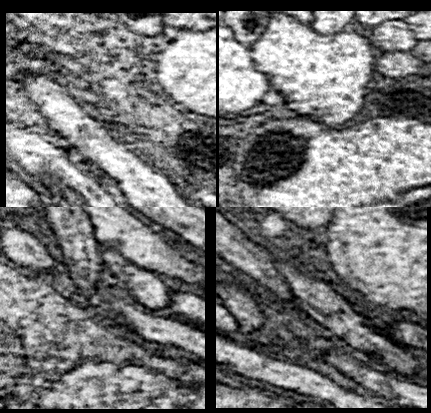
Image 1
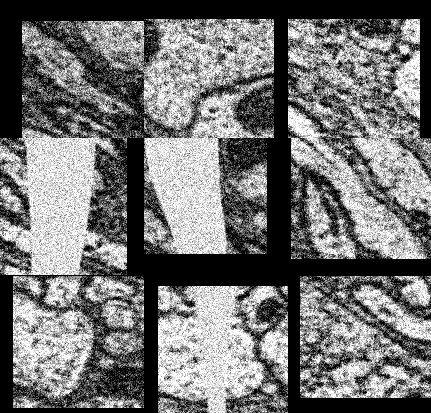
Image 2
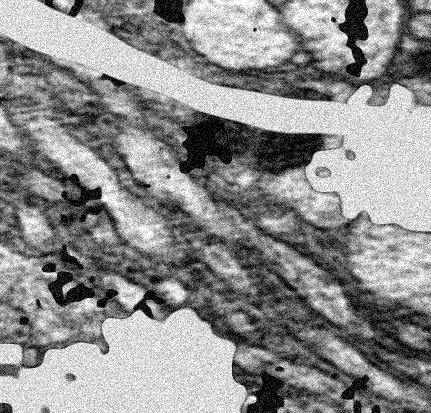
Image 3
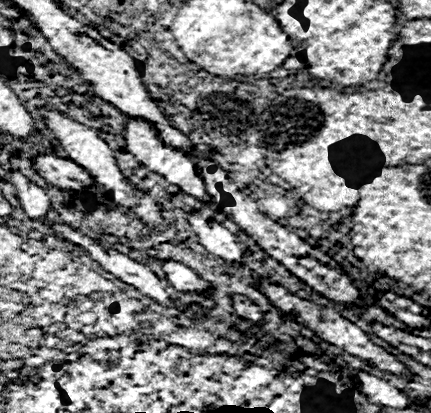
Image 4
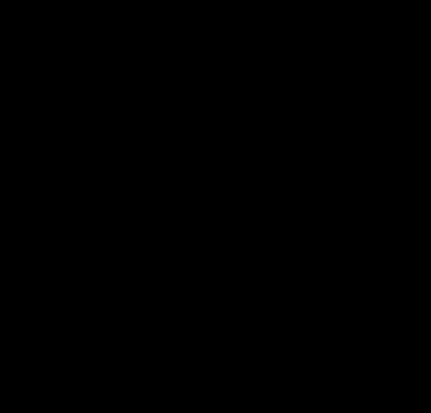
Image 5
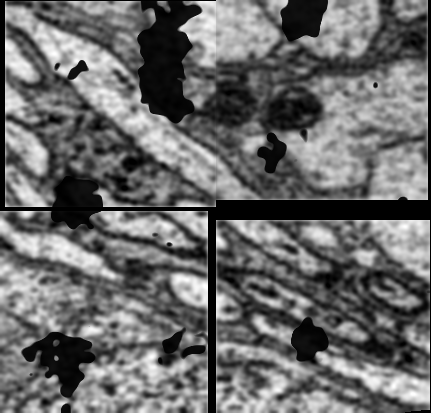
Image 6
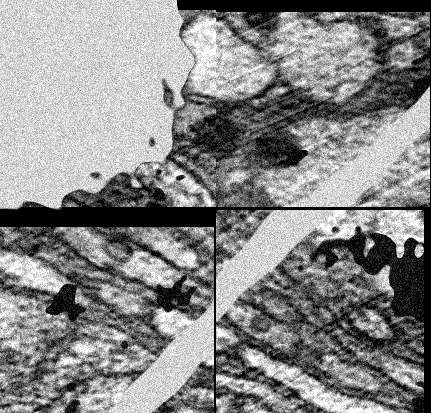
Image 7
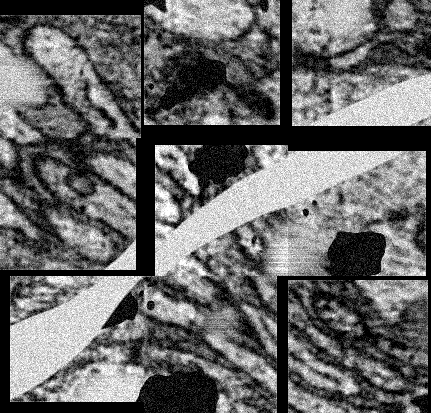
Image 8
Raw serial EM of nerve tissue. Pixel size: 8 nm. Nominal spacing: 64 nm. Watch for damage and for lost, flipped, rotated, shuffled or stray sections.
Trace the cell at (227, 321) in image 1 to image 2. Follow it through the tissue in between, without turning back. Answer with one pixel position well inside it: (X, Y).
(4, 195)

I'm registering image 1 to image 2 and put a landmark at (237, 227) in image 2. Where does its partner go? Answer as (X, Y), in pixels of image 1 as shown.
(248, 231)

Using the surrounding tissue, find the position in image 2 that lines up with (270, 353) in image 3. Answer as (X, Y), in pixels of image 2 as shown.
(99, 234)

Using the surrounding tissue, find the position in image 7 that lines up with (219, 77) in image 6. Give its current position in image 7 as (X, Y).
(213, 111)

